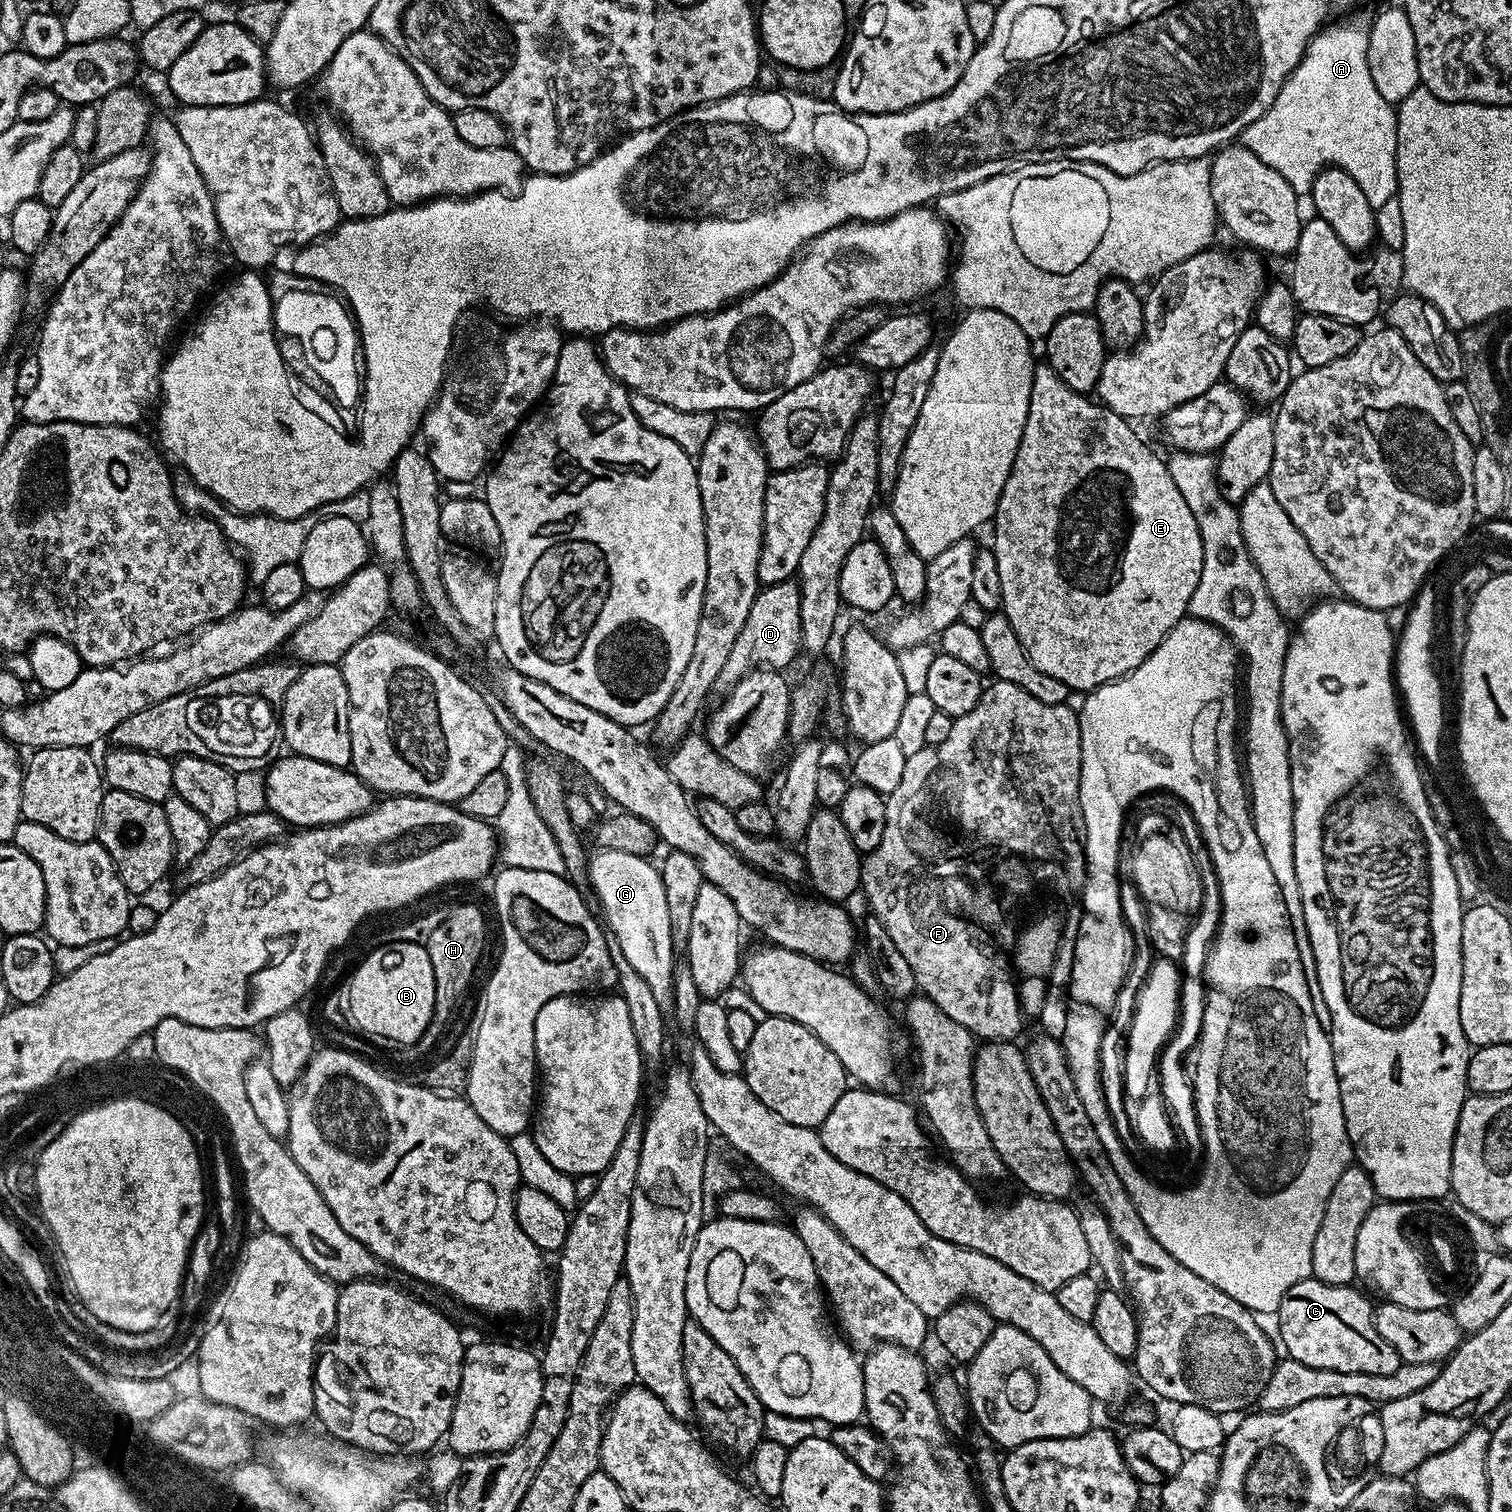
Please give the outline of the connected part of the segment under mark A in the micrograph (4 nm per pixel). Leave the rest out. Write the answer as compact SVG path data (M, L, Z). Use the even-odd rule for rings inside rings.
M1348 24L1345 28L1332 28L1321 31L1308 44L1304 57L1295 72L1291 72L1278 90L1278 98L1242 133L1242 143L1250 149L1270 170L1278 170L1286 182L1304 198L1311 193L1314 178L1324 168L1341 168L1358 182L1366 202L1377 210L1383 210L1388 203L1397 199L1398 166L1396 165L1396 108L1388 104L1378 94L1373 79L1370 78L1370 67L1367 62L1369 25Z

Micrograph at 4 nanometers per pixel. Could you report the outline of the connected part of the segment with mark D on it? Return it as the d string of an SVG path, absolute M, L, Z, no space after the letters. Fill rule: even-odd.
M790 579L761 587L754 598L754 606L750 606L750 618L746 618L746 626L742 626L742 634L738 634L738 642L734 642L734 650L730 650L726 666L722 666L722 674L718 674L716 688L732 689L747 672L757 666L784 670L796 655L801 655L801 634L799 583Z

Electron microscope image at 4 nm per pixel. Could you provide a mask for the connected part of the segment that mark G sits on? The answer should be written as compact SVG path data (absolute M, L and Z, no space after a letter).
M606 848L597 851L588 861L588 884L593 894L600 899L600 908L604 911L602 920L611 939L618 942L630 966L642 974L658 1006L668 1010L672 1008L674 969L678 957L672 947L666 886L662 884L659 867L655 863L652 865L652 862L651 859L626 854L622 850Z

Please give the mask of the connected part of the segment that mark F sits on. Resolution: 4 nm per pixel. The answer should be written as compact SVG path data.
M993 679L985 687L984 692L978 698L978 706L974 706L974 710L970 710L970 714L962 714L953 719L950 726L950 734L946 737L946 742L938 742L937 744L926 746L922 750L918 750L918 754L908 757L906 762L906 770L902 770L902 778L898 782L898 787L894 791L887 793L884 805L886 806L886 830L882 830L882 842L878 842L878 846L874 851L867 853L863 857L862 867L860 870L860 888L862 896L868 899L868 904L871 915L877 916L882 922L882 926L886 930L886 934L890 934L890 939L894 942L894 946L898 946L899 952L902 953L902 958L906 958L906 963L909 964L910 970L914 970L914 978L916 979L917 989L923 995L929 996L938 1006L938 1010L942 1010L942 1014L947 1014L949 1018L954 1018L954 1022L958 1022L958 1026L966 1026L972 1031L973 1036L984 1042L994 1040L1007 1040L1009 1042L1017 1039L1016 1035L1020 1032L1020 1027L1026 1023L1026 1017L1020 1010L1020 1001L1018 999L1018 988L1012 984L1012 976L1014 977L1014 968L1010 963L1010 953L1013 951L1016 938L1018 935L1018 923L1016 924L1016 903L1023 896L1028 896L1035 890L1039 884L1045 884L1048 888L1057 888L1060 892L1072 892L1084 886L1084 819L1082 818L1082 806L1080 805L1080 771L1082 770L1082 734L1080 733L1080 717L1078 713L1067 707L1066 704L1043 704L1038 702L1038 698L1034 698L1034 694L1026 694L1026 690L1022 690L1022 686L1014 686L1014 682L1006 682L1005 680Z

